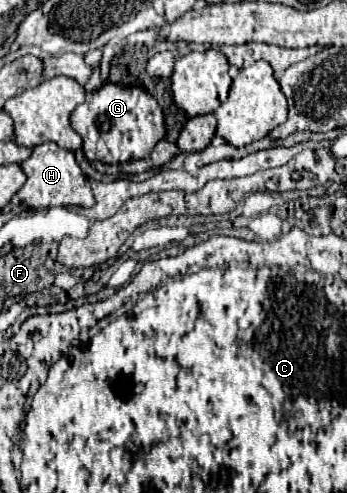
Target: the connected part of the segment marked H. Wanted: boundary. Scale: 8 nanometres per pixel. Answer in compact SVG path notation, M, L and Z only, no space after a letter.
M43 143L33 147L31 157L21 163L23 173L27 175L25 185L19 189L17 197L27 203L31 209L47 209L47 207L69 207L69 205L79 205L79 207L93 207L93 193L89 187L87 177L83 175L81 167L75 161L75 155L57 143Z

